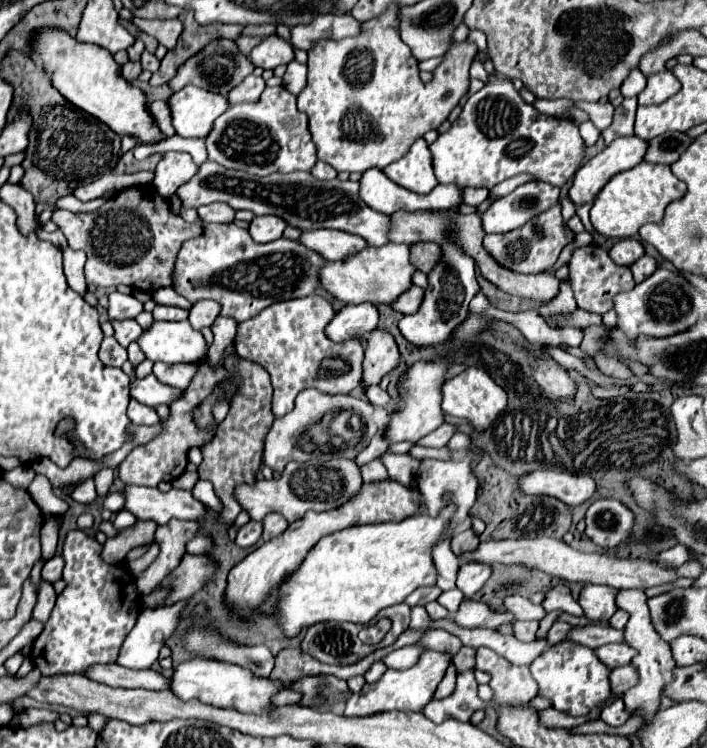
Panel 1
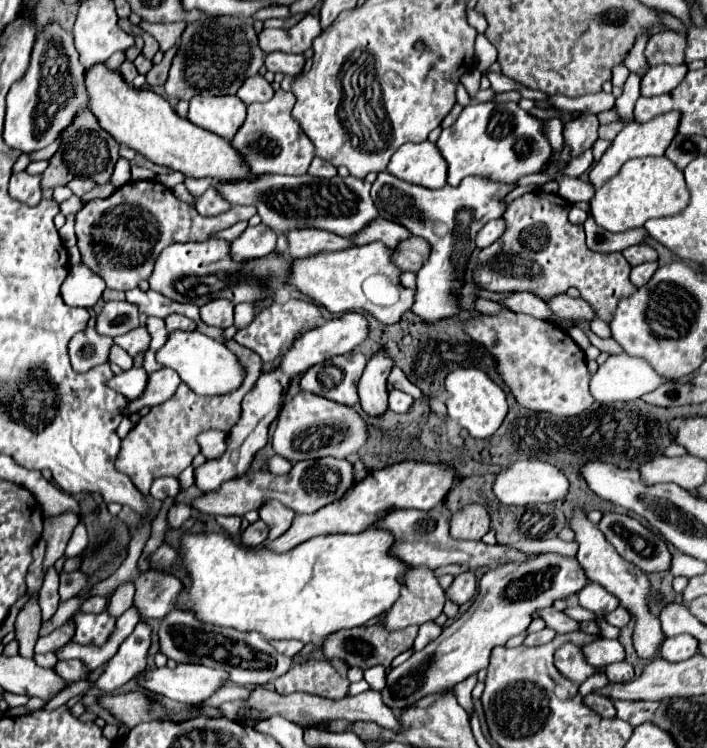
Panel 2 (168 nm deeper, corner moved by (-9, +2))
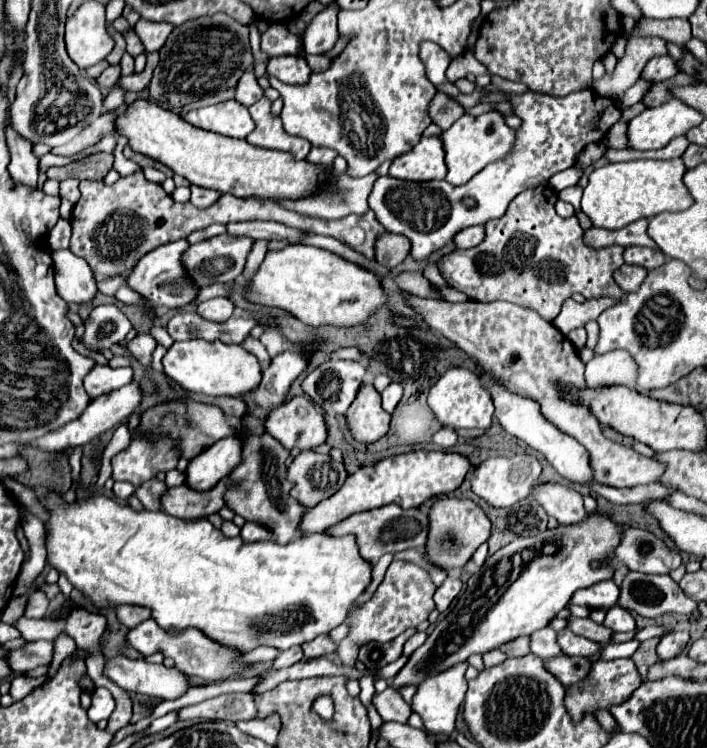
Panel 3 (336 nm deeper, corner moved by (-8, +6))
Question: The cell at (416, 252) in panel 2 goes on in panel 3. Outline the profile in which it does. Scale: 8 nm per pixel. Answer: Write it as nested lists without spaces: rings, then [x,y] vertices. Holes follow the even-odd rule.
[[[383,233],[375,241],[375,261],[387,269],[397,267],[407,253],[411,251],[411,243],[403,235]]]

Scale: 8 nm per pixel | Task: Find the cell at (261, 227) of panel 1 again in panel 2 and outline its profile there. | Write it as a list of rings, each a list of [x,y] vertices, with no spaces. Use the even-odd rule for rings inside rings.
[[[266,223],[256,227],[248,227],[238,239],[232,241],[232,257],[236,261],[246,261],[254,257],[264,257],[276,249],[276,231],[270,229]]]

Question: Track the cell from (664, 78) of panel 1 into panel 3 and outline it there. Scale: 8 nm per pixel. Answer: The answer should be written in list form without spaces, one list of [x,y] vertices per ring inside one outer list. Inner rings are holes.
[[[655,55],[647,61],[645,69],[643,69],[643,79],[647,81],[663,81],[663,79],[671,79],[677,75],[677,65],[669,55]]]

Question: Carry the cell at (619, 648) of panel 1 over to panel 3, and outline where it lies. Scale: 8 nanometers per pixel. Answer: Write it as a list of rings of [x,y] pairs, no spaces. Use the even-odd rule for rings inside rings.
[[[563,629],[557,633],[557,639],[559,639],[559,647],[565,655],[579,655],[579,657],[589,657],[593,653],[597,653],[601,649],[599,643],[595,641],[589,641],[585,637],[579,637],[575,635],[573,631],[569,629]]]

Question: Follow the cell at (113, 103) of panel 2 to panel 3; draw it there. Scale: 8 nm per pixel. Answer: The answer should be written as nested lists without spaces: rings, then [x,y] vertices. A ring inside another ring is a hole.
[[[135,101],[117,115],[115,125],[117,133],[129,139],[133,151],[161,161],[193,185],[231,193],[241,199],[301,199],[303,195],[315,195],[315,191],[319,191],[319,183],[323,183],[323,179],[331,179],[331,169],[327,167],[319,167],[309,161],[295,161],[291,153],[255,147],[245,139],[231,139],[197,129],[185,123],[177,113],[165,111],[151,101]]]

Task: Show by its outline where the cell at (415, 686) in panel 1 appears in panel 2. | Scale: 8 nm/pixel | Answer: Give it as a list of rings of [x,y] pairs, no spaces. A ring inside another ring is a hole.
[[[554,553],[538,555],[534,561],[522,565],[506,563],[488,569],[478,583],[478,595],[472,607],[450,627],[444,627],[438,639],[428,643],[422,651],[416,651],[402,665],[388,671],[388,683],[382,689],[384,703],[390,709],[404,709],[430,693],[446,691],[472,673],[478,673],[480,669],[488,667],[490,651],[496,645],[506,645],[510,637],[526,631],[534,611],[550,607],[556,599],[566,599],[584,585],[586,575],[578,561]]]

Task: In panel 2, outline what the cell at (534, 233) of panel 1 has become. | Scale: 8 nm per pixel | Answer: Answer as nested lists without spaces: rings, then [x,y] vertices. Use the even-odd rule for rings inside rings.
[[[532,191],[514,199],[504,211],[504,219],[506,219],[504,235],[478,253],[482,265],[476,269],[474,280],[479,287],[490,291],[532,291],[540,299],[548,299],[556,293],[564,293],[568,287],[576,287],[582,299],[596,311],[596,317],[610,323],[612,315],[616,313],[618,301],[636,291],[636,285],[630,281],[632,267],[628,265],[622,253],[596,253],[588,249],[584,227],[570,223],[568,211],[570,211],[570,203],[564,201],[564,197],[560,195]]]

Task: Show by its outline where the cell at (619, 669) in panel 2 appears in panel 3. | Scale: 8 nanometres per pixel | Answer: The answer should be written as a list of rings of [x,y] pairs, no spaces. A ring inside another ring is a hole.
[[[631,659],[595,661],[591,665],[589,677],[583,679],[583,683],[575,683],[575,685],[565,689],[567,713],[571,715],[573,723],[579,723],[579,719],[583,719],[583,715],[593,715],[599,709],[609,709],[613,705],[625,703],[641,683],[643,683],[643,677],[639,675],[639,671]]]

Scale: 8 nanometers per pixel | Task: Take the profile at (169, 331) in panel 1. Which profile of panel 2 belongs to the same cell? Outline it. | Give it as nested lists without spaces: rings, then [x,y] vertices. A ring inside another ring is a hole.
[[[172,331],[168,341],[156,351],[156,359],[164,365],[174,369],[182,383],[186,383],[198,395],[220,395],[226,391],[234,391],[242,379],[244,371],[238,365],[238,359],[232,351],[224,347],[224,343],[200,333],[200,331]]]

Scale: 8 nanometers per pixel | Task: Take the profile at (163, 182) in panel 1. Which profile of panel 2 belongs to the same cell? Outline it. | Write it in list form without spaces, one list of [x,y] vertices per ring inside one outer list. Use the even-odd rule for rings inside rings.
[[[184,179],[184,185],[188,187],[188,191],[192,193],[192,195],[202,195],[210,185],[212,185],[212,181],[210,179]]]

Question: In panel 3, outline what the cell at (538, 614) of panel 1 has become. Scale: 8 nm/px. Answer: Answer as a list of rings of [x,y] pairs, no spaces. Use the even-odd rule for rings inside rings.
[[[571,617],[569,619],[569,629],[581,637],[587,637],[591,641],[597,641],[601,645],[609,645],[613,631],[607,629],[605,625],[599,625],[591,619],[579,619],[579,617]]]

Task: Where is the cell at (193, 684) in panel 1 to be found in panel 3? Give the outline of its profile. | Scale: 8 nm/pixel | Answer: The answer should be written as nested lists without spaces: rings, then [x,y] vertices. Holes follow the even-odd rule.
[[[115,655],[105,661],[103,675],[129,693],[155,699],[177,699],[189,689],[187,677],[179,669],[151,665],[143,657],[129,659],[125,655]]]

